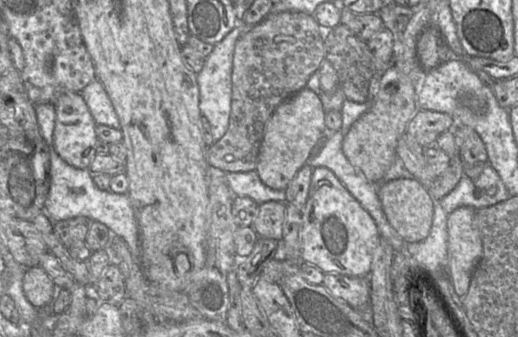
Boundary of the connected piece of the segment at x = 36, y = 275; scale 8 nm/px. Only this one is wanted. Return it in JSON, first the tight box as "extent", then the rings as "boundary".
{"extent":[22,266,58,309],"boundary":[[[39,266],[26,269],[22,286],[26,298],[38,309],[50,307],[58,291],[53,280]]]}

